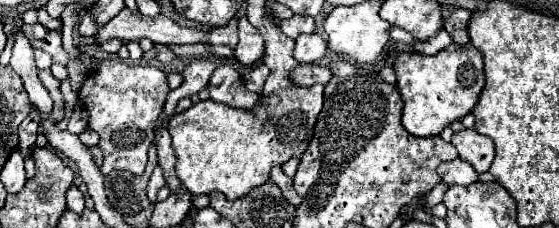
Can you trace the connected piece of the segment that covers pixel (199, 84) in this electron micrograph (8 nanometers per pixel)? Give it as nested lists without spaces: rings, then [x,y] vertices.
[[[199,58],[199,60],[193,60],[193,62],[185,68],[185,72],[183,72],[183,84],[181,84],[179,88],[175,88],[175,90],[169,92],[167,102],[165,102],[165,106],[163,106],[163,116],[169,120],[169,118],[175,114],[175,106],[177,106],[177,102],[179,102],[181,98],[187,98],[187,96],[193,96],[193,94],[203,92],[203,90],[207,88],[207,84],[209,84],[211,74],[213,74],[215,68],[219,68],[219,66],[231,66],[231,68],[237,70],[241,76],[245,76],[247,72],[251,72],[251,70],[257,66],[257,62],[251,64],[251,66],[243,66],[243,64],[241,64],[239,60],[235,60],[235,58]]]

